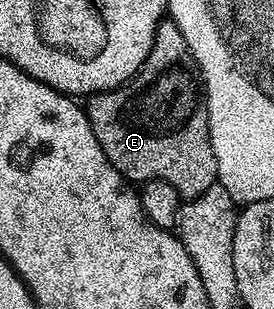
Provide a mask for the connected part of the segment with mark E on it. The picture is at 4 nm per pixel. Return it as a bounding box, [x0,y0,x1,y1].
[86,21,218,201]

